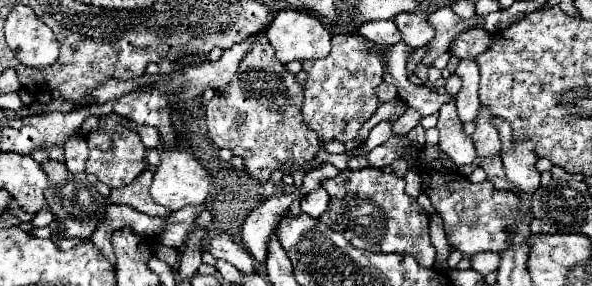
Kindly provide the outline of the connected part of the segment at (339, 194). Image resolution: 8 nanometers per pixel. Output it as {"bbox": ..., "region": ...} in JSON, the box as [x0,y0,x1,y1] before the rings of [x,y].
{"bbox":[319,168,435,268],"region":[[[379,168],[341,170],[335,178],[321,180],[321,188],[327,190],[329,204],[319,220],[343,234],[355,248],[369,252],[405,252],[415,256],[425,268],[435,264],[435,248],[429,240],[429,214],[417,200],[405,194],[403,178]]]}

